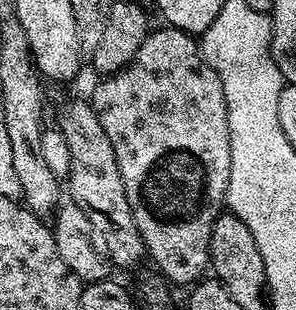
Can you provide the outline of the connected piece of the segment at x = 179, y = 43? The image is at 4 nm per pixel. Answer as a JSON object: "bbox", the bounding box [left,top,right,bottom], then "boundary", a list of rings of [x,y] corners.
{"bbox":[90,27,230,286],"boundary":[[[163,27],[153,28],[148,37],[138,47],[134,59],[124,69],[100,79],[96,90],[90,96],[92,109],[98,115],[98,123],[102,123],[102,131],[106,131],[106,139],[110,139],[110,147],[114,147],[114,159],[118,159],[118,171],[122,171],[122,183],[126,191],[126,199],[130,203],[130,211],[134,215],[134,223],[144,240],[144,248],[147,256],[165,273],[173,286],[191,286],[201,280],[209,268],[208,256],[210,255],[210,235],[216,222],[216,217],[226,205],[228,184],[230,183],[230,131],[228,130],[228,112],[226,111],[226,99],[222,91],[222,83],[218,75],[204,62],[204,55],[200,52],[197,38],[190,33],[183,33],[181,29]]]}

